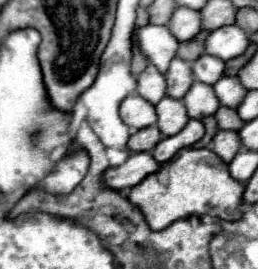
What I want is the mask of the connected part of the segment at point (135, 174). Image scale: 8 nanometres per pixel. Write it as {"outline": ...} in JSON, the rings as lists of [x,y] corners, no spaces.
{"outline":[[[134,152],[122,166],[108,168],[104,172],[104,184],[114,190],[124,190],[140,184],[146,176],[154,174],[160,164],[154,160],[150,152]]]}

